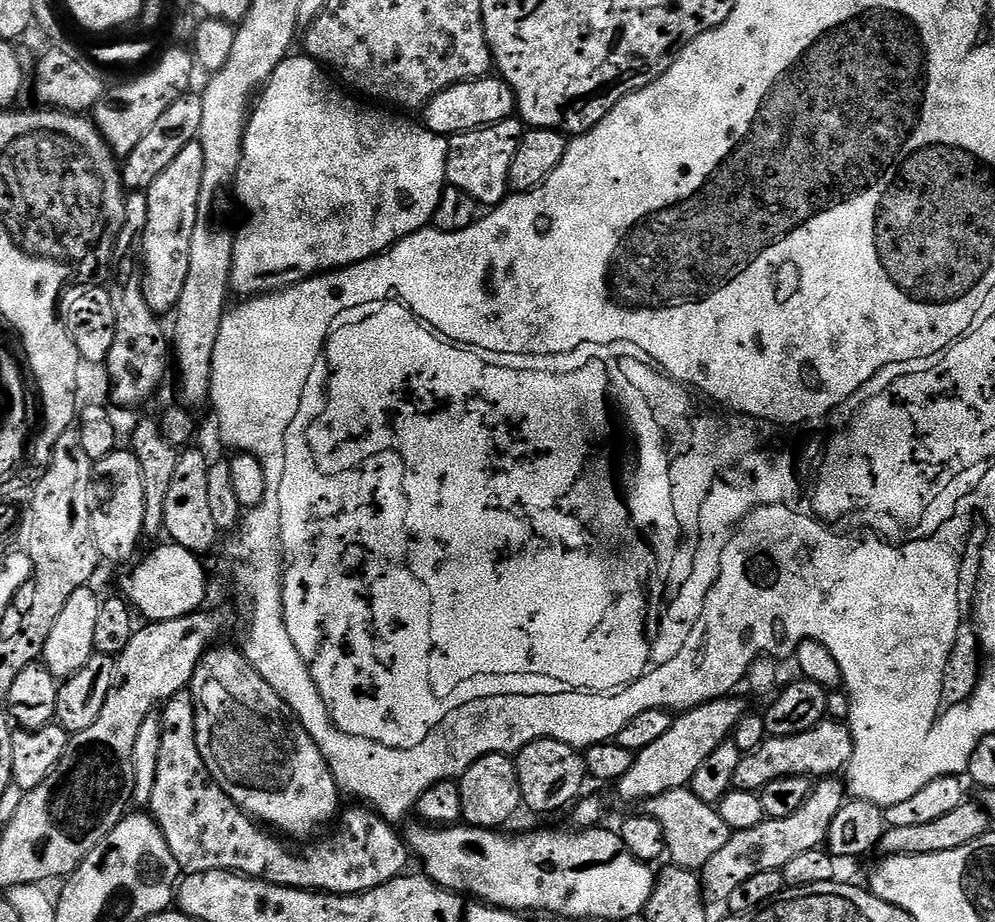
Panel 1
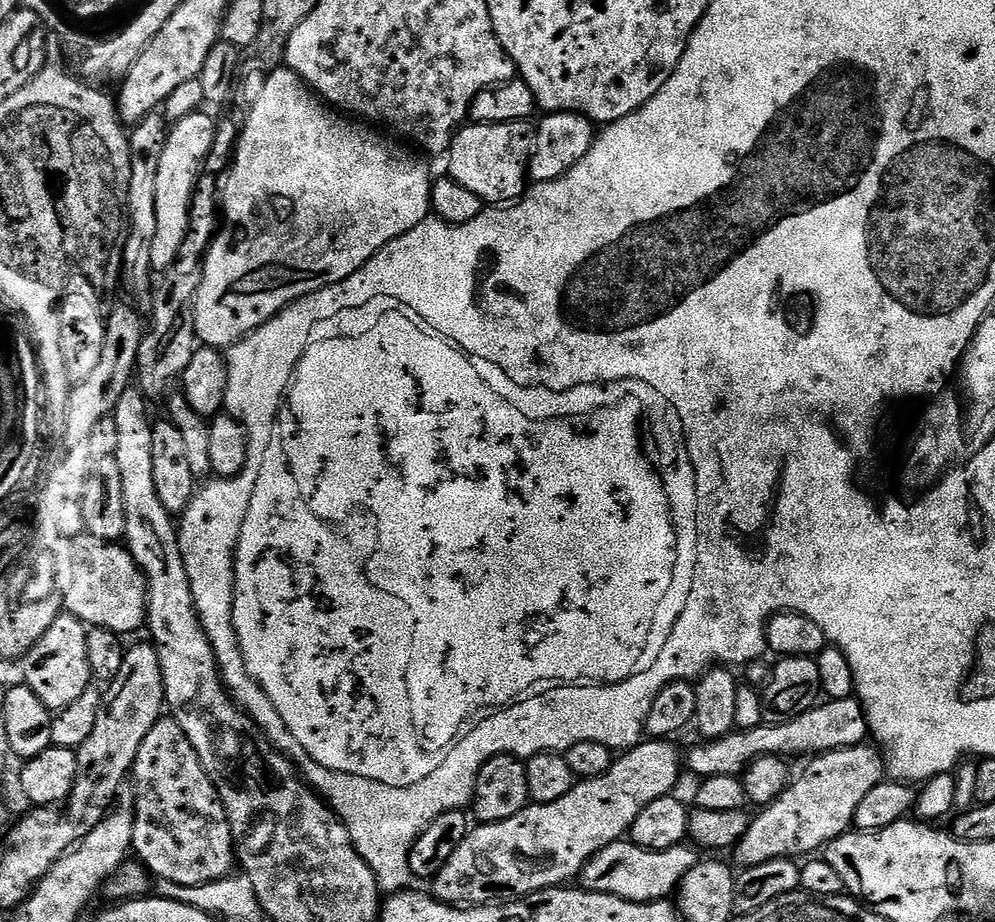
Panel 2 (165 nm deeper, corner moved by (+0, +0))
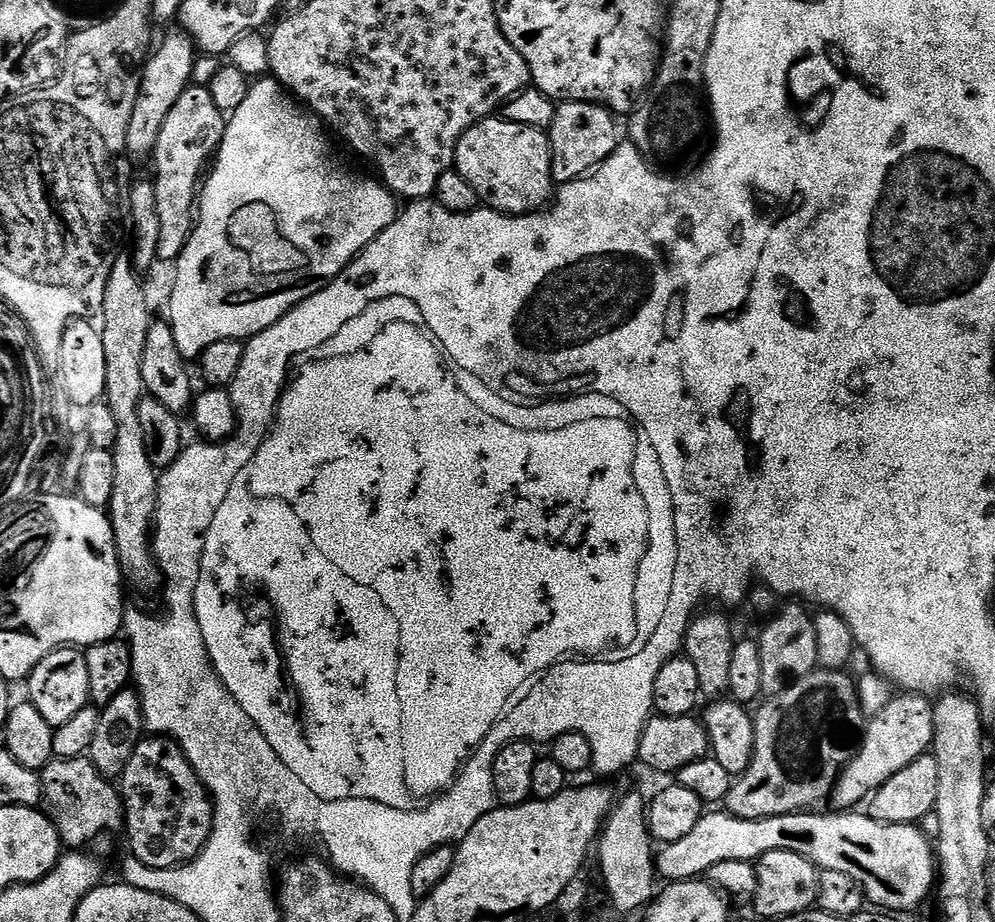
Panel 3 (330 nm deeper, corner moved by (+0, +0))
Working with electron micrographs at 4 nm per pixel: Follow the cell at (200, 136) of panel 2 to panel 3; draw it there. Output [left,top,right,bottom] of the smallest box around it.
[154,86,225,261]

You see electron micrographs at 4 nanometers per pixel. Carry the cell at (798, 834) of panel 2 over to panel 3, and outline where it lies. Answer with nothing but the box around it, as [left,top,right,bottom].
[830,694,934,810]

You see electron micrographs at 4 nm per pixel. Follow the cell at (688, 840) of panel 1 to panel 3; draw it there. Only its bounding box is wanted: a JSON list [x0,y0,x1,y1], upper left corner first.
[722,670,866,820]

